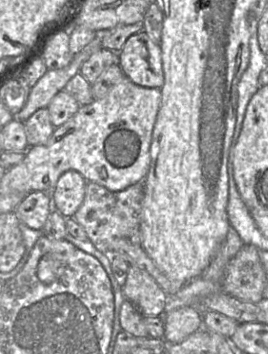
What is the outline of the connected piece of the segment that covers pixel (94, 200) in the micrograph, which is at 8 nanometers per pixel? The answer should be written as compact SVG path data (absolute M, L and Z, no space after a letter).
M144 180L116 192L97 183L87 182L83 203L73 219L84 228L88 240L97 250L107 255L116 255L113 253L115 243L121 238L128 238L139 227L143 198Z

